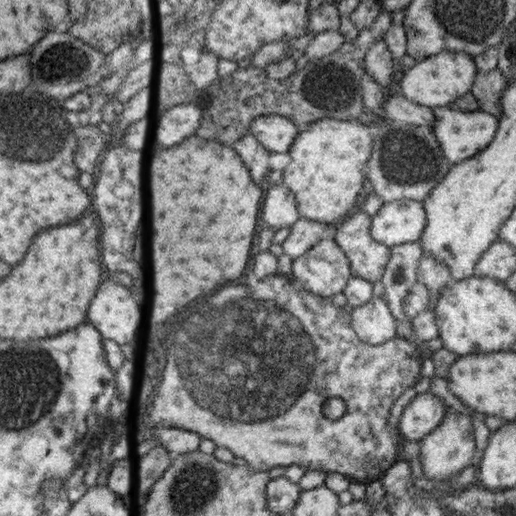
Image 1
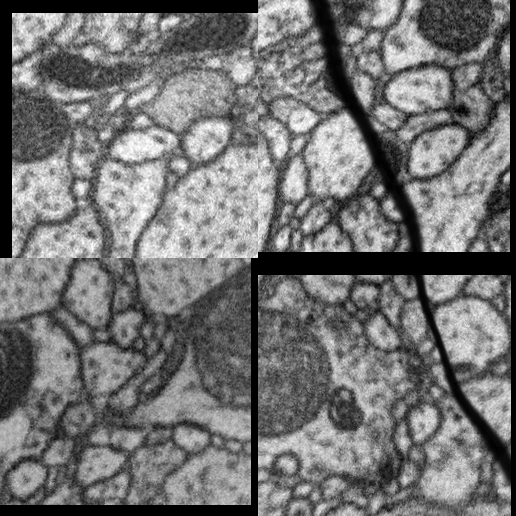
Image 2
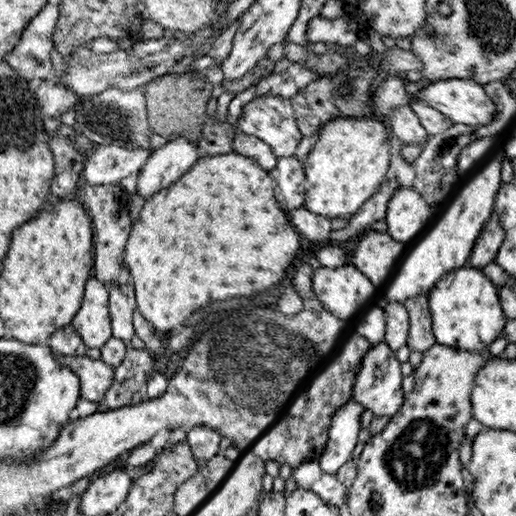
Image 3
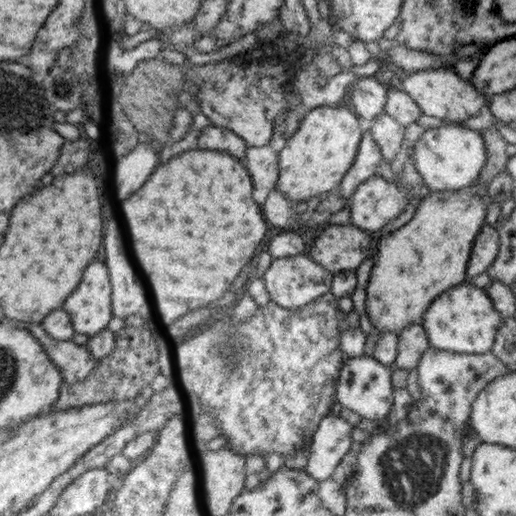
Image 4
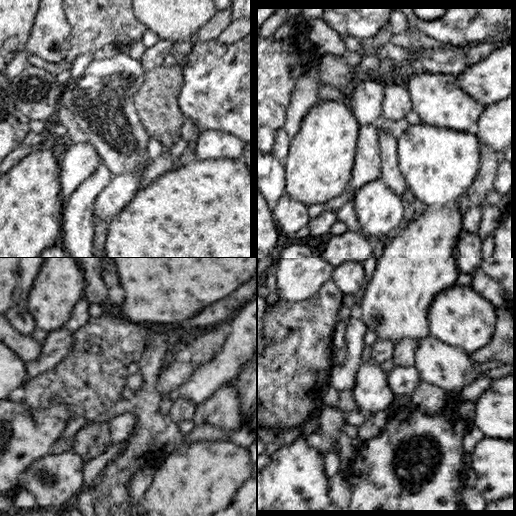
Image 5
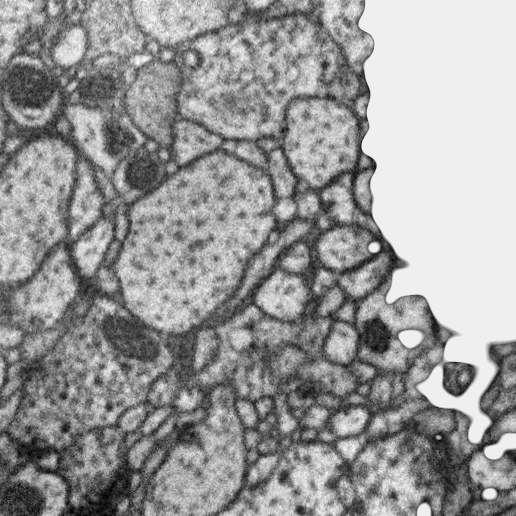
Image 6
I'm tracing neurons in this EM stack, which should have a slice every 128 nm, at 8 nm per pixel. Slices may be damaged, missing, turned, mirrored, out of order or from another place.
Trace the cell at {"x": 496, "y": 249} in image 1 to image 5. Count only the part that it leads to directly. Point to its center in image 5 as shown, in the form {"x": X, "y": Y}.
{"x": 467, "y": 252}

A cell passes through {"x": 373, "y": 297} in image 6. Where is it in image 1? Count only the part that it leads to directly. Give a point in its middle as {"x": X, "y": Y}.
{"x": 465, "y": 213}

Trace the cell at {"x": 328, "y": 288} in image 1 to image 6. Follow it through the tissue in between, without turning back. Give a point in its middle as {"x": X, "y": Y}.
{"x": 284, "y": 296}

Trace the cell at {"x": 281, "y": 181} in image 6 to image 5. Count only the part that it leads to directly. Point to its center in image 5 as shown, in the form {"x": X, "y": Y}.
{"x": 292, "y": 215}

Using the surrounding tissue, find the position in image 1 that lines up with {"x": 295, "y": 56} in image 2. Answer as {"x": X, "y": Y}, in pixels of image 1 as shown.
{"x": 265, "y": 67}

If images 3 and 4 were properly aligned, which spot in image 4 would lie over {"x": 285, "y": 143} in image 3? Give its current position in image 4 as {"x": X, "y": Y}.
{"x": 266, "y": 135}

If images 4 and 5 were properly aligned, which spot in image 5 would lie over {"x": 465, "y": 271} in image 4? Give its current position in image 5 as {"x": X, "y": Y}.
{"x": 461, "y": 269}

